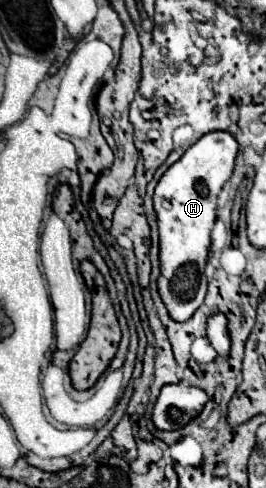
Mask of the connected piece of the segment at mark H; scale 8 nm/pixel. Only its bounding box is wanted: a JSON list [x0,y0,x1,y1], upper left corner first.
[153,130,239,322]

